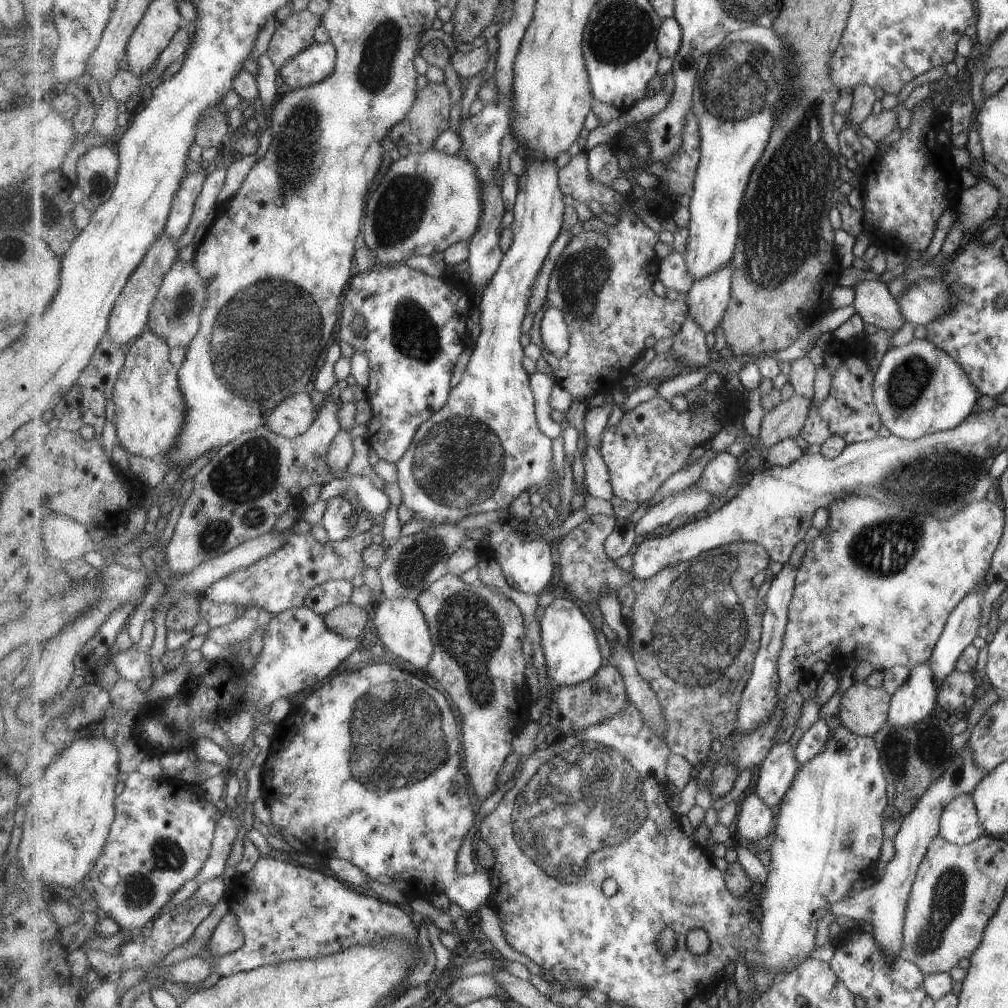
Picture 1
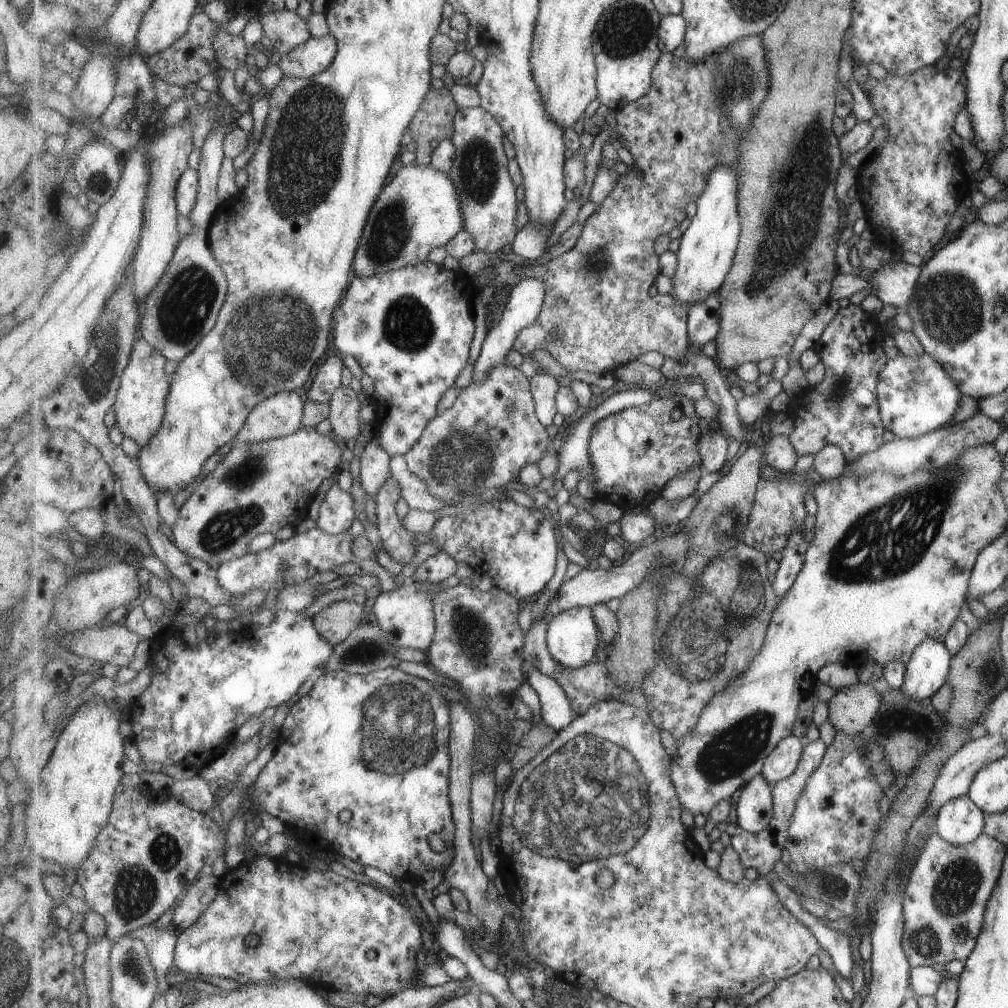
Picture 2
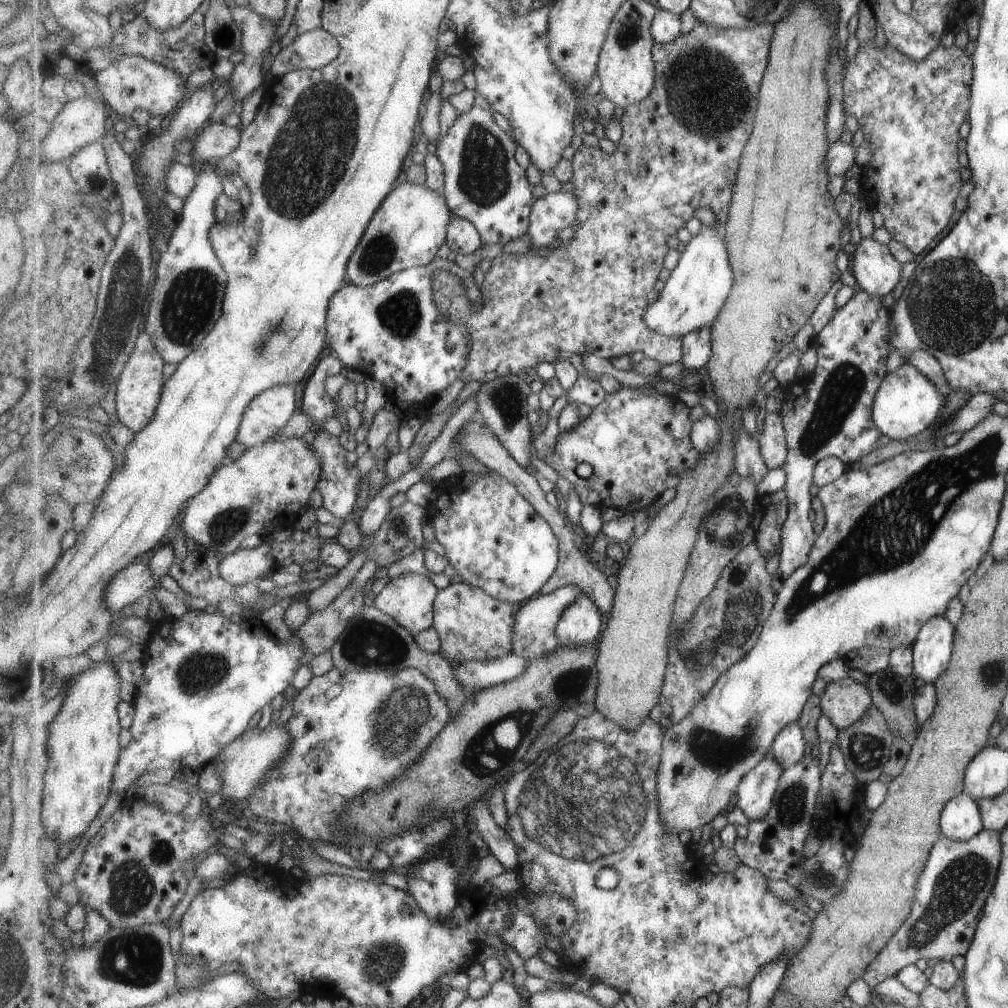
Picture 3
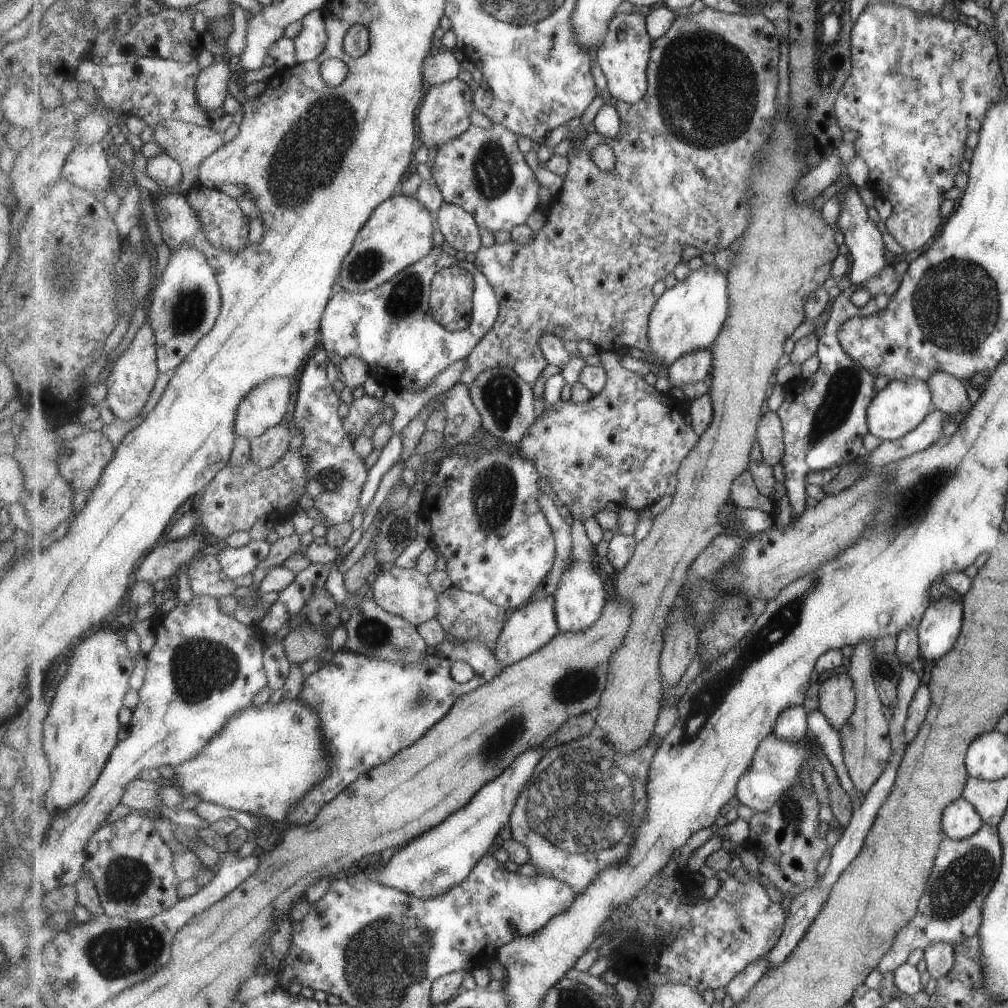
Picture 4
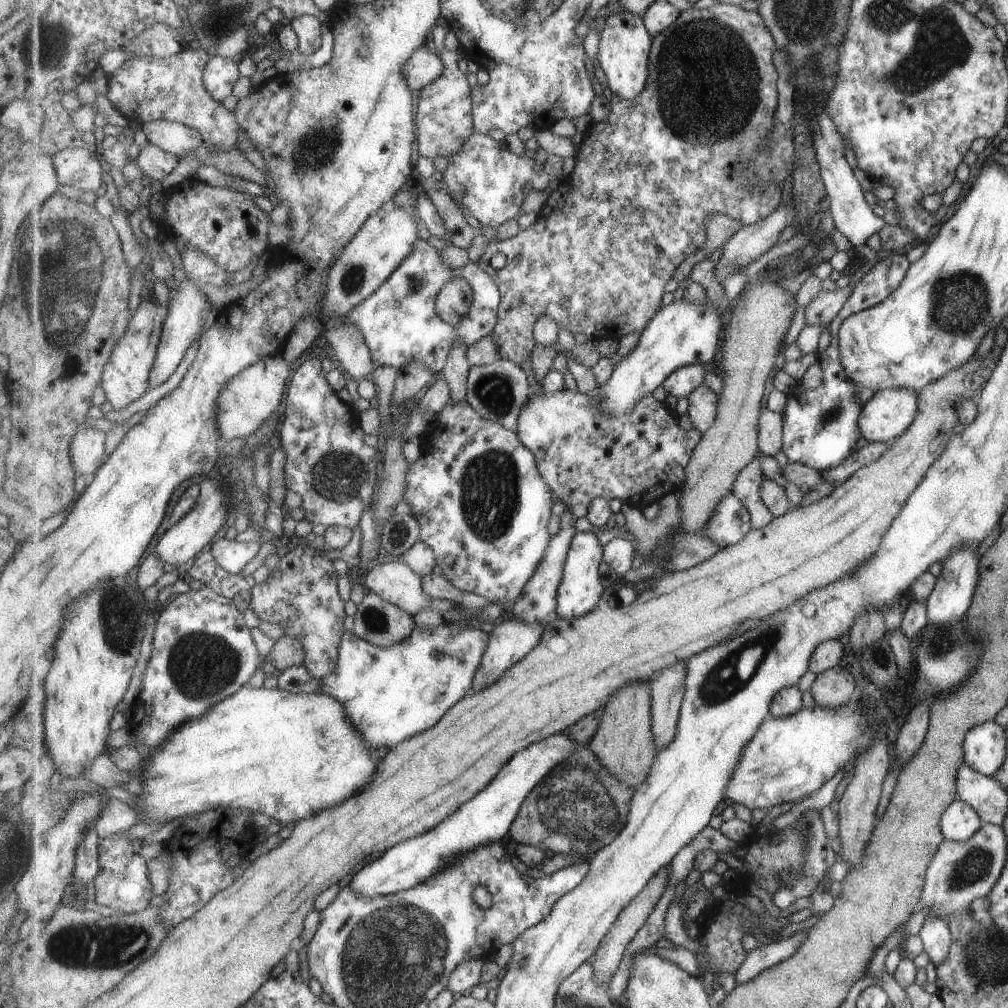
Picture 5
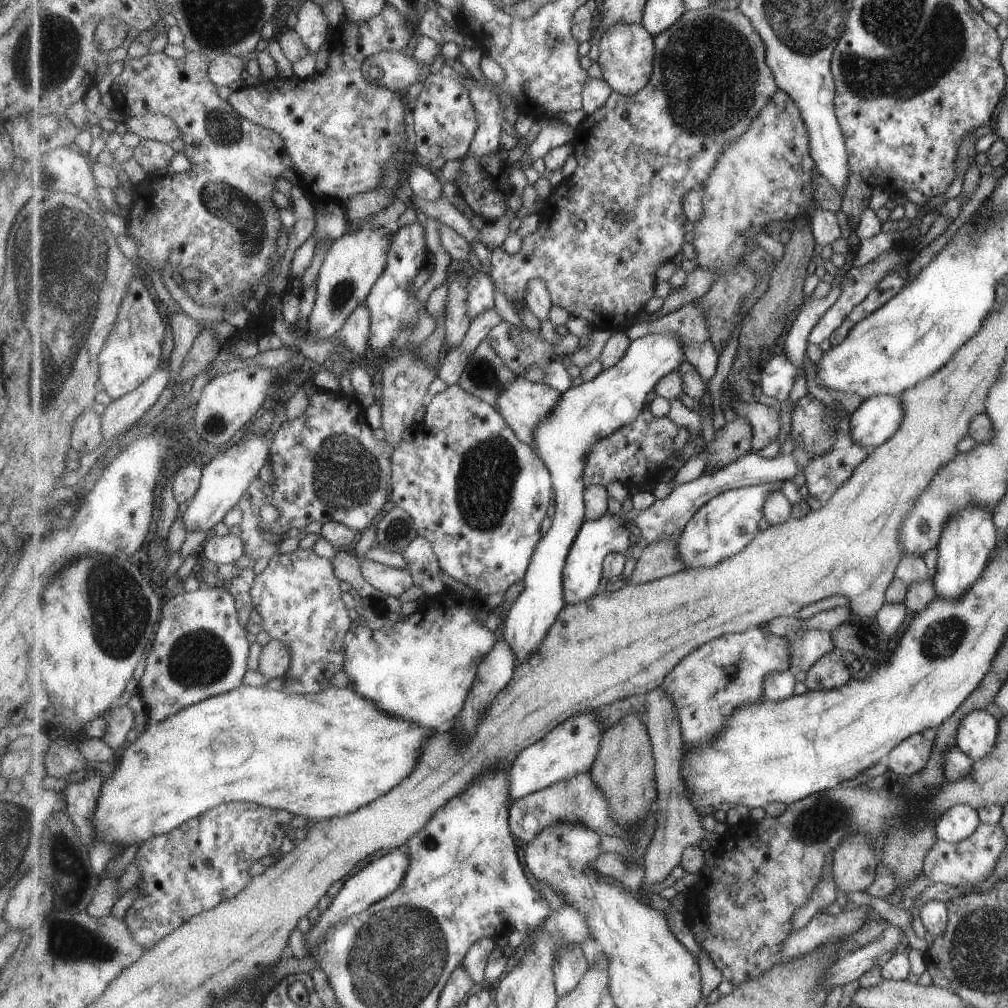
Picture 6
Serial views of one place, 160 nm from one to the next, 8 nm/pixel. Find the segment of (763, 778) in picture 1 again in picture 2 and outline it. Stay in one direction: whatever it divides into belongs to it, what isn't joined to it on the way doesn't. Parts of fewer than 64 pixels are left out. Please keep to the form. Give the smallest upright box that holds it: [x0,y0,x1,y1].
[761,736,804,786]

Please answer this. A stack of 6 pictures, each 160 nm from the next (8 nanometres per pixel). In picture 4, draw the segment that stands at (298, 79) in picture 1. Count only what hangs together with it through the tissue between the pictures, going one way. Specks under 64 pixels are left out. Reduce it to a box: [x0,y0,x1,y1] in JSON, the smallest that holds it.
[295,9,329,65]

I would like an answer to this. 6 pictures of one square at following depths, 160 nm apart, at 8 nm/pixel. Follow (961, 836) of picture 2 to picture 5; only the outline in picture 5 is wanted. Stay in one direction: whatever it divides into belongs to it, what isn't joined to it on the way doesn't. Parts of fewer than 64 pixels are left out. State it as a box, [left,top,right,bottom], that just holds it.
[940,798,982,841]

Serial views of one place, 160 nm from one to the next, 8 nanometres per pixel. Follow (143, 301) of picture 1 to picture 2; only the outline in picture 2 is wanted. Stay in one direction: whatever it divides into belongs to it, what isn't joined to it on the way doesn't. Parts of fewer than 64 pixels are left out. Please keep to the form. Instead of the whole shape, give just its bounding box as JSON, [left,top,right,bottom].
[133,118,195,304]

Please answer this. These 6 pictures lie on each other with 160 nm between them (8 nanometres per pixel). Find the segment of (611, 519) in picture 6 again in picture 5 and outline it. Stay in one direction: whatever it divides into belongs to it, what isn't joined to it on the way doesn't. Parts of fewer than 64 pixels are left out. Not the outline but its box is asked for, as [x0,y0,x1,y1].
[557,531,606,619]

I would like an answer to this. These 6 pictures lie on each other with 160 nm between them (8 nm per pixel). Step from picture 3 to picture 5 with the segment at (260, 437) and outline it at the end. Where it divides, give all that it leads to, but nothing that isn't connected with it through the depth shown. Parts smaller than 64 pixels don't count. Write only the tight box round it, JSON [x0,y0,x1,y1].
[218,354,289,442]

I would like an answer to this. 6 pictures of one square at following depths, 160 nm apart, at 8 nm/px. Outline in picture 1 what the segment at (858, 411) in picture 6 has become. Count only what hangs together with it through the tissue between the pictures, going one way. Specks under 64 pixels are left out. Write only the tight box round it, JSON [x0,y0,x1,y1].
[873,339,978,440]

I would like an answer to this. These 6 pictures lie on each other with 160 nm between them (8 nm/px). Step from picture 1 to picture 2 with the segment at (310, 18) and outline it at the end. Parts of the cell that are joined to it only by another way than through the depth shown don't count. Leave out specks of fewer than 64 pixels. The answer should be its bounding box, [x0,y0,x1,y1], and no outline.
[259,10,312,54]

